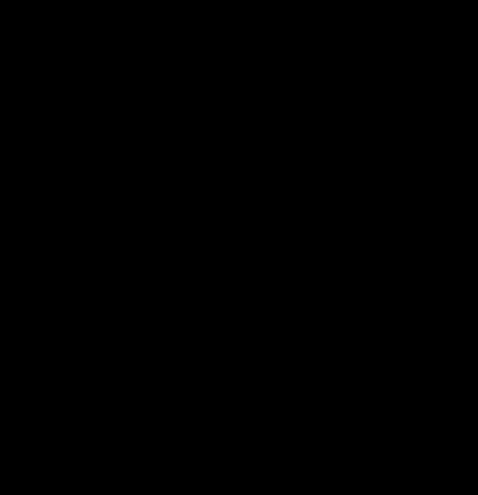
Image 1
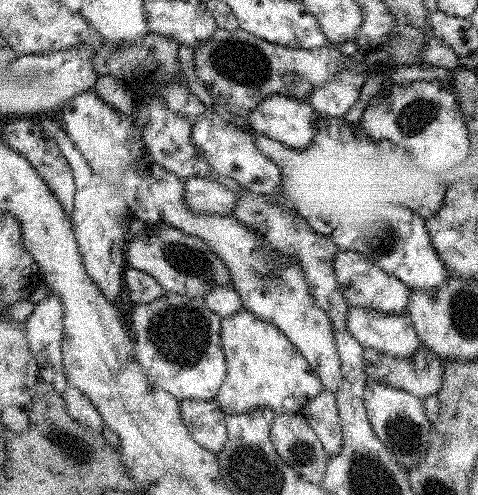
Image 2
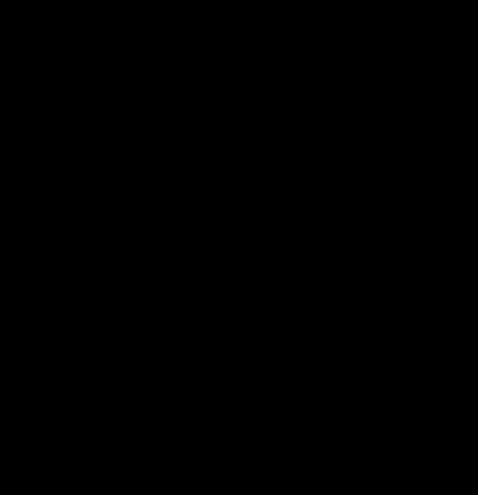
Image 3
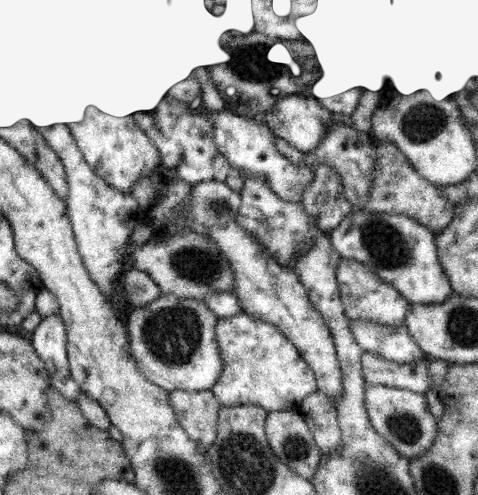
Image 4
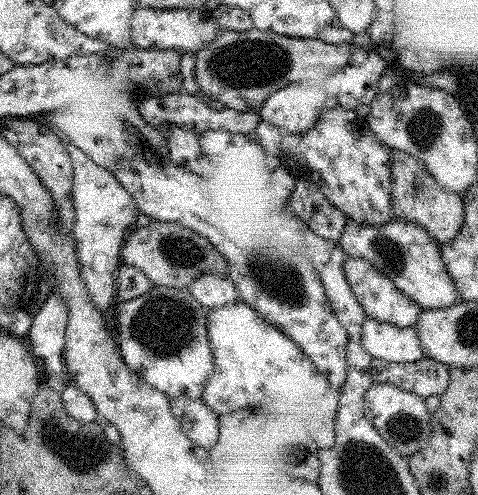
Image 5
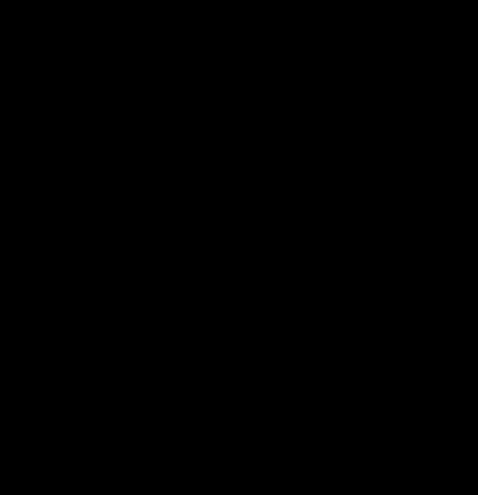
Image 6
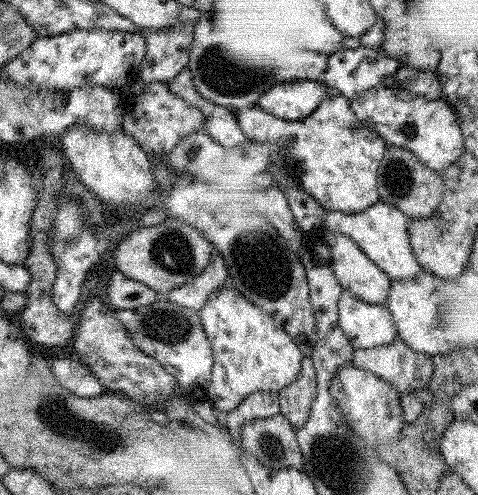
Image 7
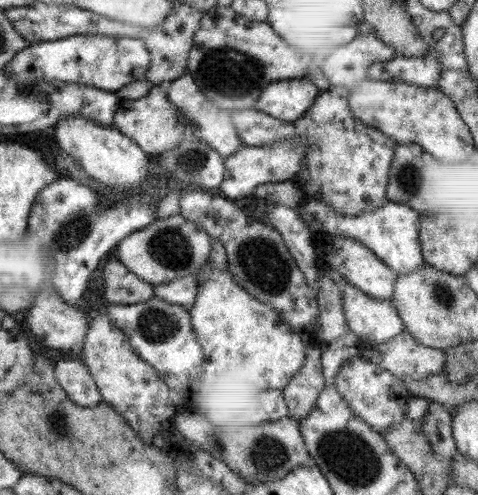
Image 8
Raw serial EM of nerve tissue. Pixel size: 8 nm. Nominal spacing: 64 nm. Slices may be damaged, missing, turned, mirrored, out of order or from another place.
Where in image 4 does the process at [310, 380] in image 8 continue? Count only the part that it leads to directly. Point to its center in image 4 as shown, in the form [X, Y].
[320, 414]

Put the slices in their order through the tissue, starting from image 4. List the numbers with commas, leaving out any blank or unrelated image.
4, 2, 5, 7, 8

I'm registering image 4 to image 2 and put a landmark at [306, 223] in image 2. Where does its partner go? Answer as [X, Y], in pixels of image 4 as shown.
[304, 223]

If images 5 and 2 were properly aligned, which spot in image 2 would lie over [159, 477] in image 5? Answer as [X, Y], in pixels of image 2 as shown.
[166, 480]

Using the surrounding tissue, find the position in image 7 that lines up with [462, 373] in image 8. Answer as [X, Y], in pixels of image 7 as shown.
[451, 377]

